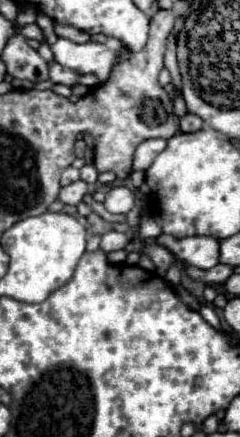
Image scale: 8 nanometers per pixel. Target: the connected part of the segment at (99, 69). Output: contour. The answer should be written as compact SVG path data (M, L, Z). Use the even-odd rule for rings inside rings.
M57 39L57 43L51 45L55 61L59 65L75 71L77 75L93 73L101 83L109 79L113 65L121 59L123 47L119 40L118 47L110 47L95 41L77 45L69 39Z

